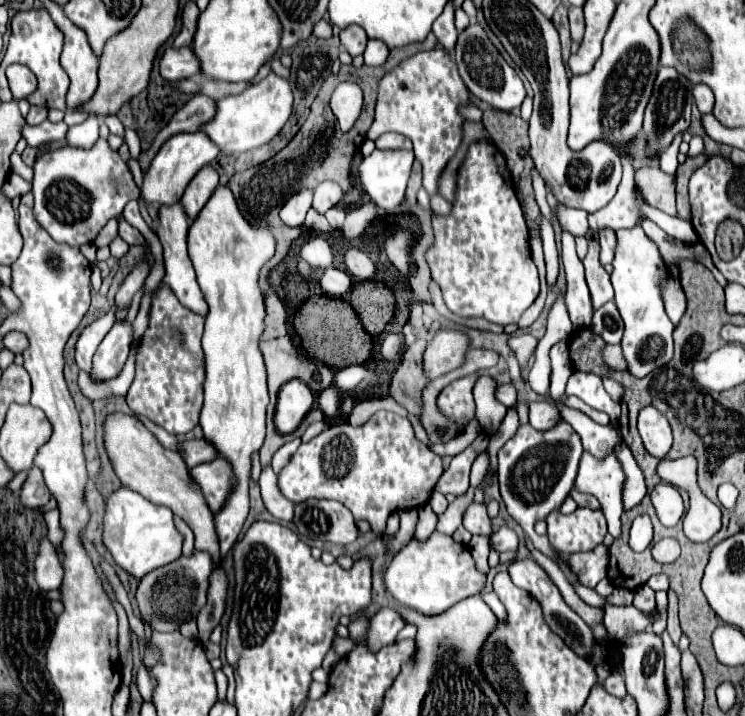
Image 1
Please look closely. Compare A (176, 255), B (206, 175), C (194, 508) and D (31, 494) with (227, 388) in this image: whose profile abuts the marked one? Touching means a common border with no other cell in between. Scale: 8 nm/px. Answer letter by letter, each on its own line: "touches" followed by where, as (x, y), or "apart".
A: touches (194, 269)
B: touches (206, 202)
C: touches (216, 535)
D: apart

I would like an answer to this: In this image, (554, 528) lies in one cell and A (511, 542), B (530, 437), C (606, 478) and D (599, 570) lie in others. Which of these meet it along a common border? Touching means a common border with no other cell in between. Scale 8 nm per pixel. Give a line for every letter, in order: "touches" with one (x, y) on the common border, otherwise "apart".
A: apart
B: touches (550, 512)
C: touches (605, 520)
D: touches (586, 550)

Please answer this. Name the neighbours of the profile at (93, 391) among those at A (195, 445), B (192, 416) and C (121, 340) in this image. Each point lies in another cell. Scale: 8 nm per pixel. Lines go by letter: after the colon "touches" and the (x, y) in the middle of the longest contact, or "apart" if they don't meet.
A: apart
B: touches (135, 370)
C: touches (121, 369)

